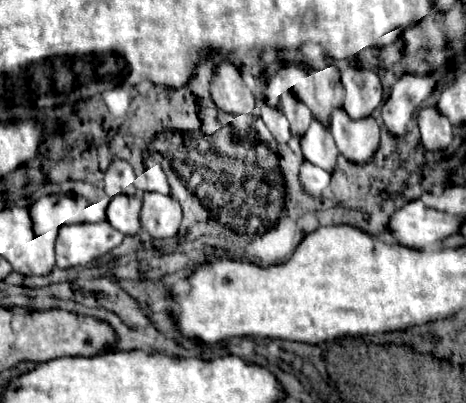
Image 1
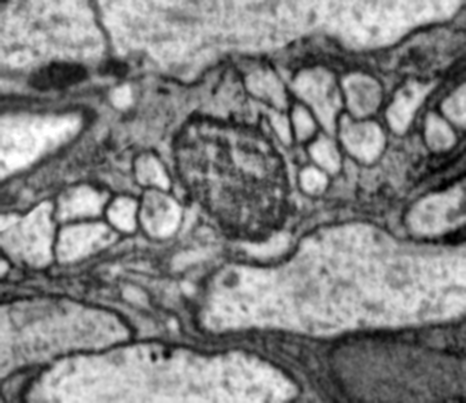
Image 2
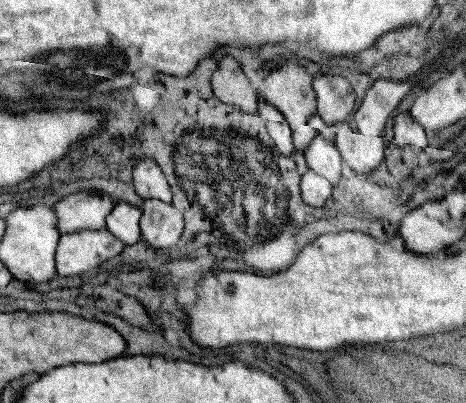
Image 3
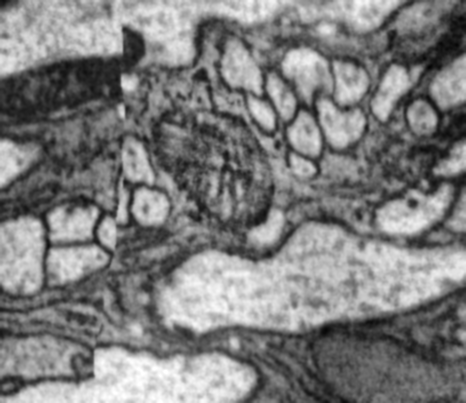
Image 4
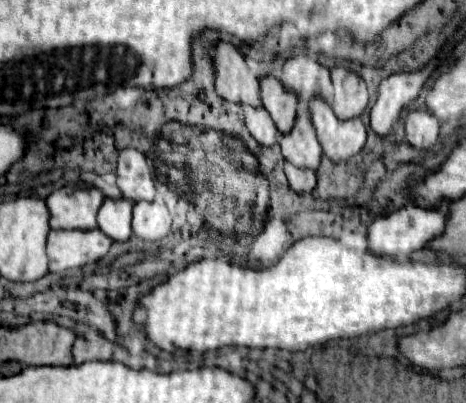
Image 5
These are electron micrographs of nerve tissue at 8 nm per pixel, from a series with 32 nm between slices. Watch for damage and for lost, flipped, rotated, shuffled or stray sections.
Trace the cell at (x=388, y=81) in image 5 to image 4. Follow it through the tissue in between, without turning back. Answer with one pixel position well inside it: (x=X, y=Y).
(x=396, y=84)

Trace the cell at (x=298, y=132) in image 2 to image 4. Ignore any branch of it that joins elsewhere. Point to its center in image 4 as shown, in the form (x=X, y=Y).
(x=285, y=103)

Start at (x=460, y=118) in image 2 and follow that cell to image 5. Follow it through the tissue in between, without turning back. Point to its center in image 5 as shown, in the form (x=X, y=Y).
(x=462, y=90)

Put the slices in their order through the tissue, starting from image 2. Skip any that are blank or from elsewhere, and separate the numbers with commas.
2, 3, 1, 4, 5

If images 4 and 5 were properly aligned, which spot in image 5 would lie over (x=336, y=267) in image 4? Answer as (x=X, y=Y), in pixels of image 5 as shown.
(x=336, y=281)

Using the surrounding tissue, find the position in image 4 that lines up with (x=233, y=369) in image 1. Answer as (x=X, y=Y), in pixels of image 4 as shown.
(x=221, y=361)

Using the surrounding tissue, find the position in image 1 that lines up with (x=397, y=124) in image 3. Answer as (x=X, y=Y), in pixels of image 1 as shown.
(x=423, y=120)

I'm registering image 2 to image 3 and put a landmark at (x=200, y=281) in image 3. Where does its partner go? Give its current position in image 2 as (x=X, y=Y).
(x=200, y=271)

